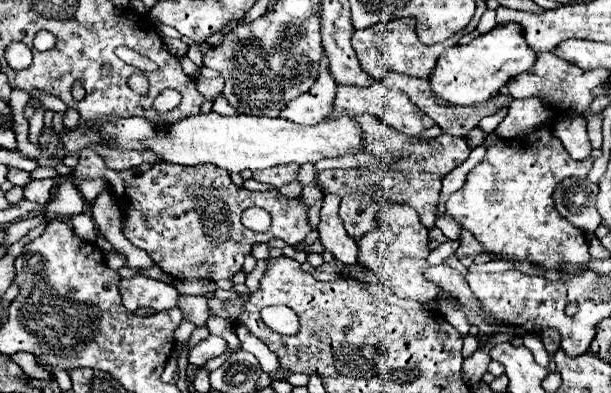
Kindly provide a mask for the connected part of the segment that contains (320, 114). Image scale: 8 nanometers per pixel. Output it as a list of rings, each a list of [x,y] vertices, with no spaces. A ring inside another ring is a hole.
[[[322,54],[320,58],[320,74],[314,82],[314,86],[292,100],[280,116],[298,124],[316,124],[322,122],[330,112],[336,98],[336,82],[332,80],[332,72],[328,68],[328,56]]]

